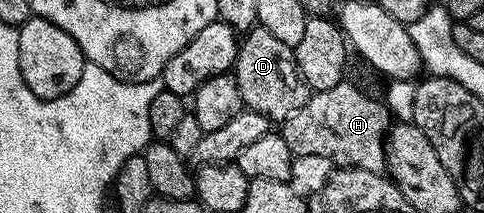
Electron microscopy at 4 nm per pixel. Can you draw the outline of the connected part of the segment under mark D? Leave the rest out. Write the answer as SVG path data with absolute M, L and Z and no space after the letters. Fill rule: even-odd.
M260 24L254 25L240 39L237 47L235 77L242 103L277 124L284 123L295 111L301 110L311 93L309 85L299 72L293 51L294 47L283 44L283 40L276 36L271 36L271 32L267 32L267 28Z

